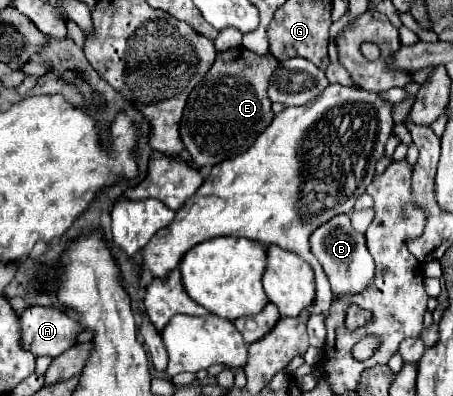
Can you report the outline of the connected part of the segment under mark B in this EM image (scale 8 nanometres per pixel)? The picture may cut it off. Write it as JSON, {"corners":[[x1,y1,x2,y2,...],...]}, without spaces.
{"corners":[[347,215,333,217,331,221,327,221,327,225,321,225,311,235,311,251,319,259,325,275,329,277,333,297,341,297,347,293,355,295,355,293,361,293,373,285,375,263,373,263,371,253,367,251,365,235,351,227,351,221]]}

